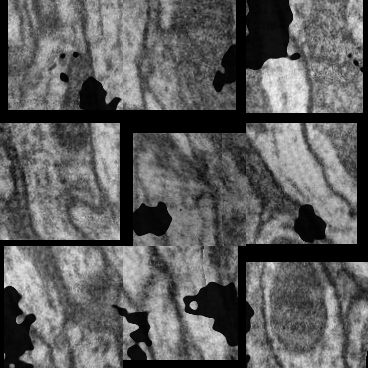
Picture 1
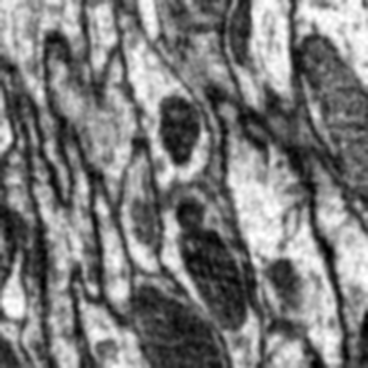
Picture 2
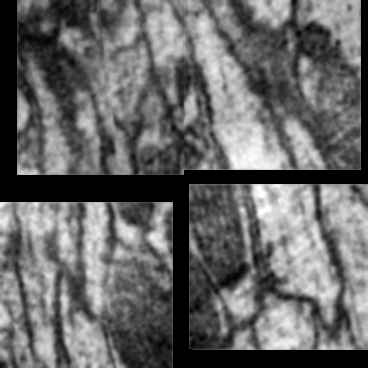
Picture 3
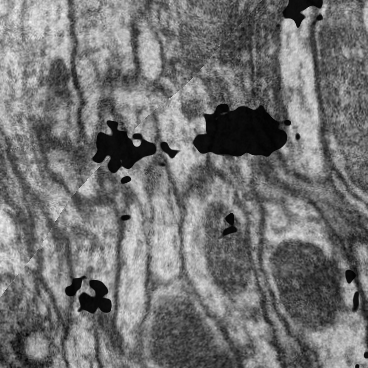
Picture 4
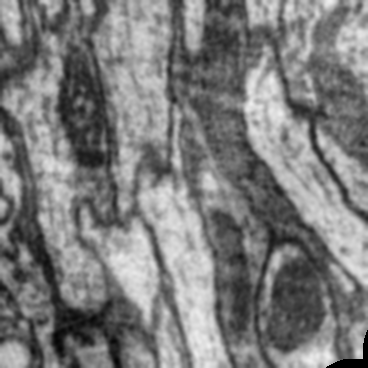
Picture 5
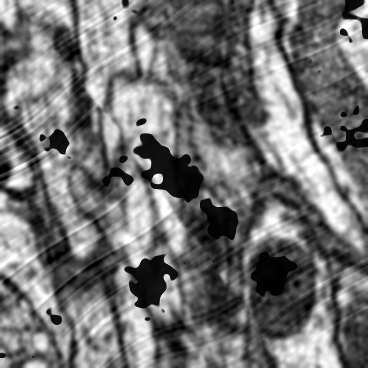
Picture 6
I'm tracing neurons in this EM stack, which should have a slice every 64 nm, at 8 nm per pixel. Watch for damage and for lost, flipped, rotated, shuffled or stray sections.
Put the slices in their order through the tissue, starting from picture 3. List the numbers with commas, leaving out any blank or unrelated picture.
3, 2, 4, 6, 1, 5

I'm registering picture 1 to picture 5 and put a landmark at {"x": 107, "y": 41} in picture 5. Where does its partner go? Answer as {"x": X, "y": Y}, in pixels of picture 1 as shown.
{"x": 102, "y": 52}

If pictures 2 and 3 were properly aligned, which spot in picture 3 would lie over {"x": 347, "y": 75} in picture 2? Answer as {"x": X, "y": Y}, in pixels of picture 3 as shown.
{"x": 343, "y": 55}

